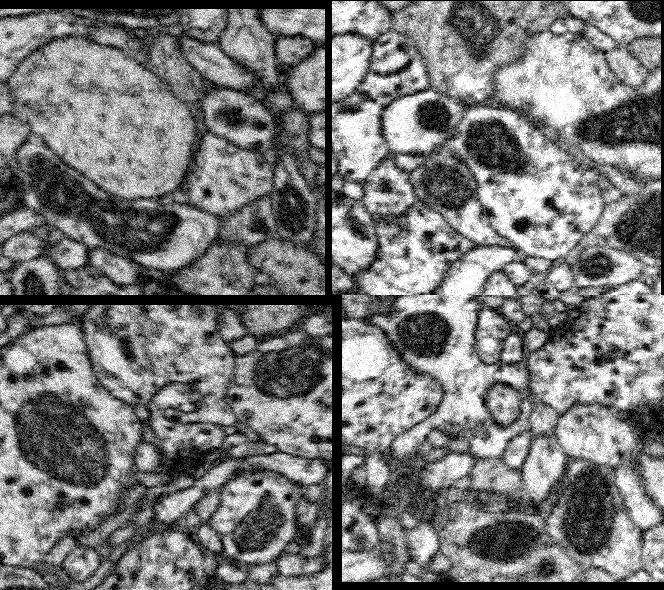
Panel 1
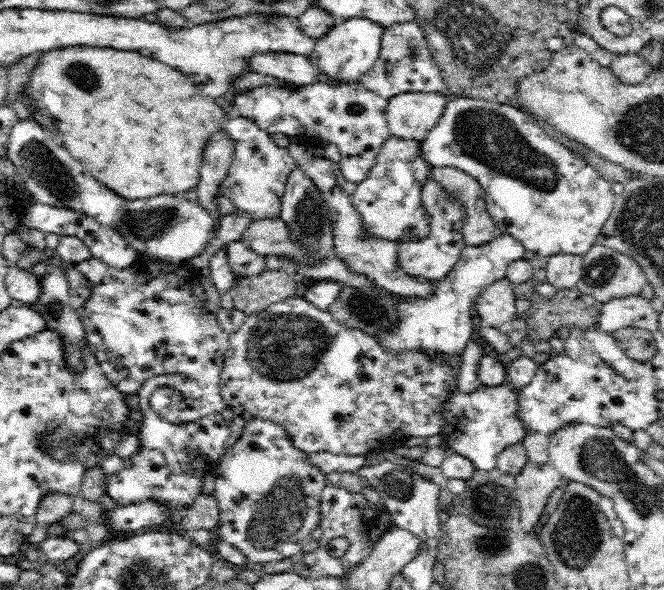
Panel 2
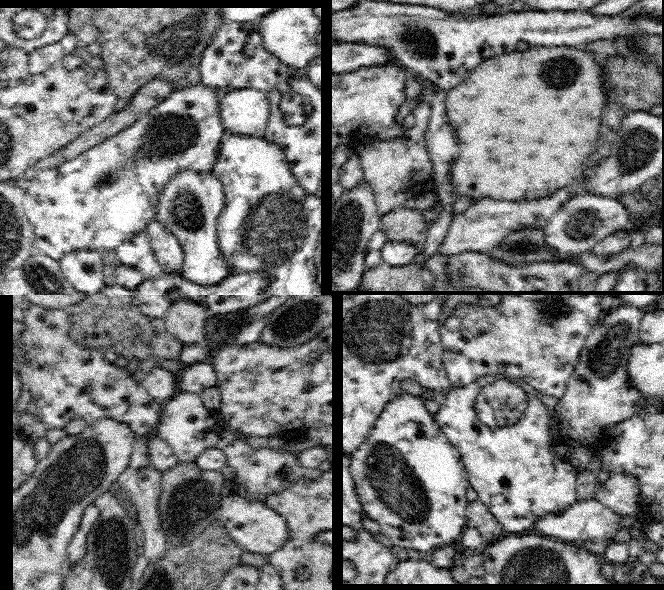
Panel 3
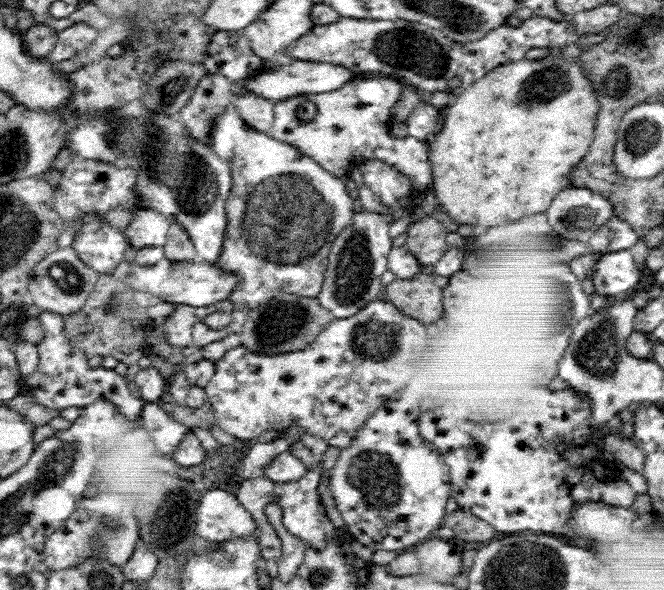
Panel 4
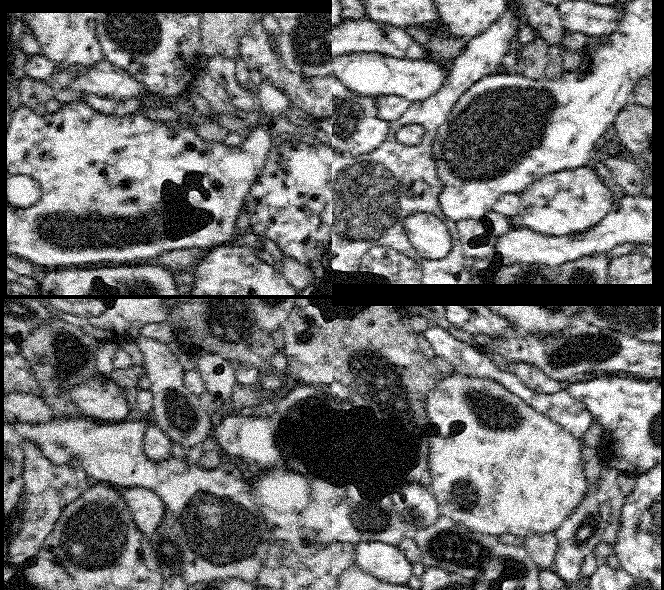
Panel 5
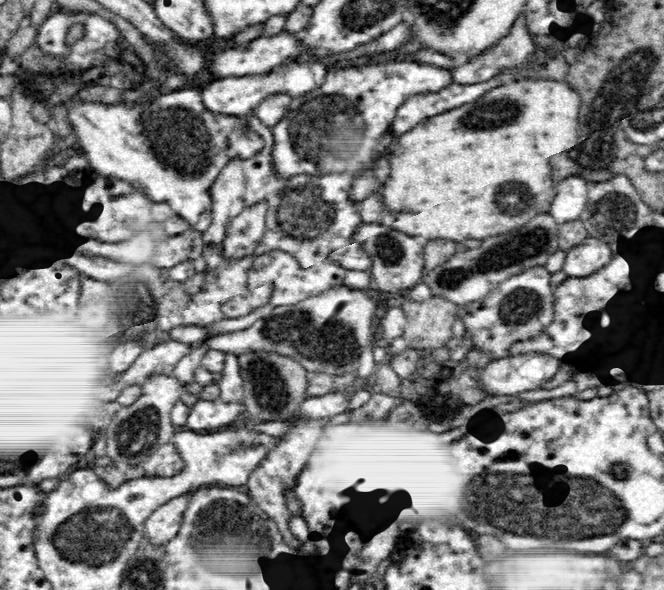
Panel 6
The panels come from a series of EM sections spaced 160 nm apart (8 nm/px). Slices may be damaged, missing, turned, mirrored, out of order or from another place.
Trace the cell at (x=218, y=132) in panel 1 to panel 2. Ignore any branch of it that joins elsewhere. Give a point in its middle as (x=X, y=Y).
(x=351, y=117)

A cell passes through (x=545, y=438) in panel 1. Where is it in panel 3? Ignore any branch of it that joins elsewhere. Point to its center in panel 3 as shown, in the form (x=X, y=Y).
(x=143, y=486)

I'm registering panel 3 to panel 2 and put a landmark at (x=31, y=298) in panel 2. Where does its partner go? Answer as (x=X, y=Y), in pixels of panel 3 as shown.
(x=648, y=308)

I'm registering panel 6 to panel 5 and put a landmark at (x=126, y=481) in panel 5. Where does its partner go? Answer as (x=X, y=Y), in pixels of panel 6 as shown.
(x=195, y=491)

